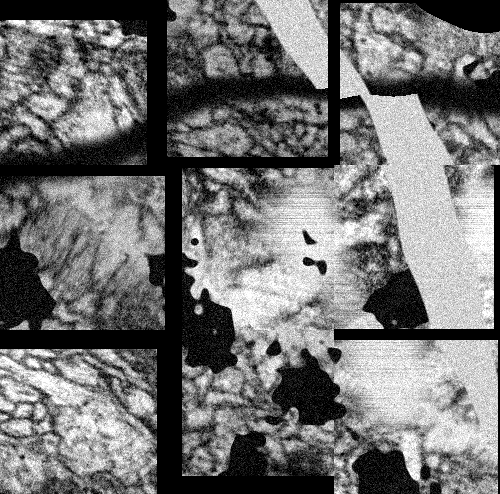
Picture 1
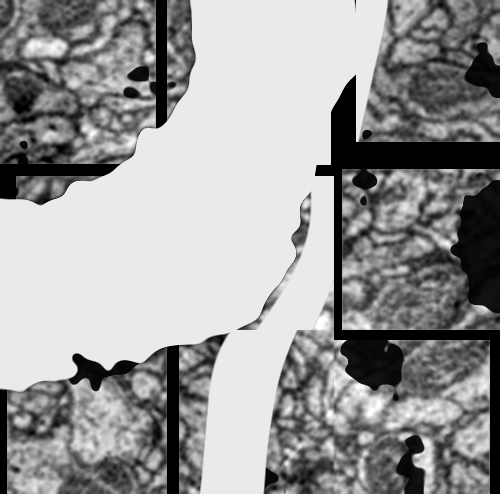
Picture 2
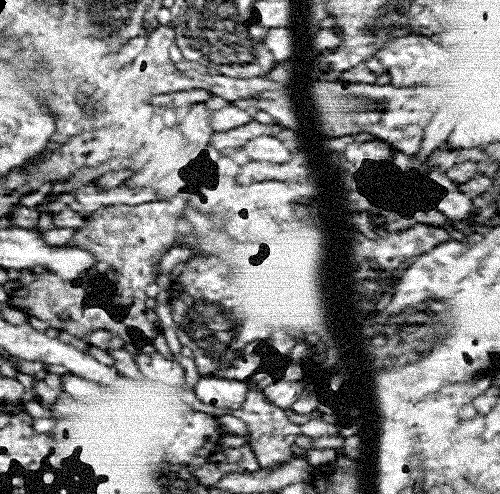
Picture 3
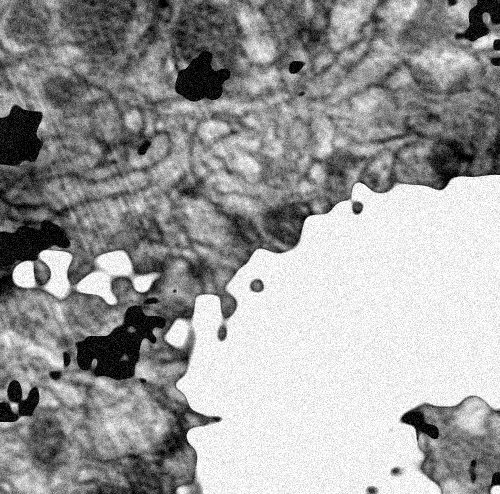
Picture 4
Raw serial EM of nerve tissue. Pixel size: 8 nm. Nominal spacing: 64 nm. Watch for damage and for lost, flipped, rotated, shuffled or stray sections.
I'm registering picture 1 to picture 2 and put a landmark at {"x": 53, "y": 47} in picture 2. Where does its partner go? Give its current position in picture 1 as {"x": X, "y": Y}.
{"x": 43, "y": 109}

